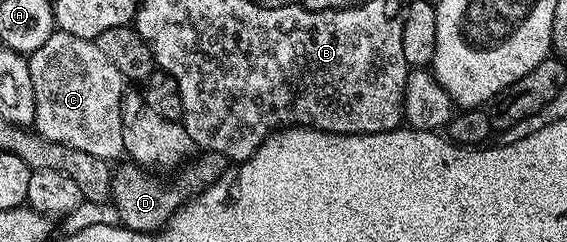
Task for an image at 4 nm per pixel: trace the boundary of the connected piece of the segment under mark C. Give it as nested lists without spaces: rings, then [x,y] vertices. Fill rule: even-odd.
[[[56,29],[27,59],[29,77],[33,77],[35,102],[34,130],[48,139],[92,157],[115,161],[124,154],[121,137],[121,101],[125,90],[122,73],[101,53],[94,39],[73,37]]]

